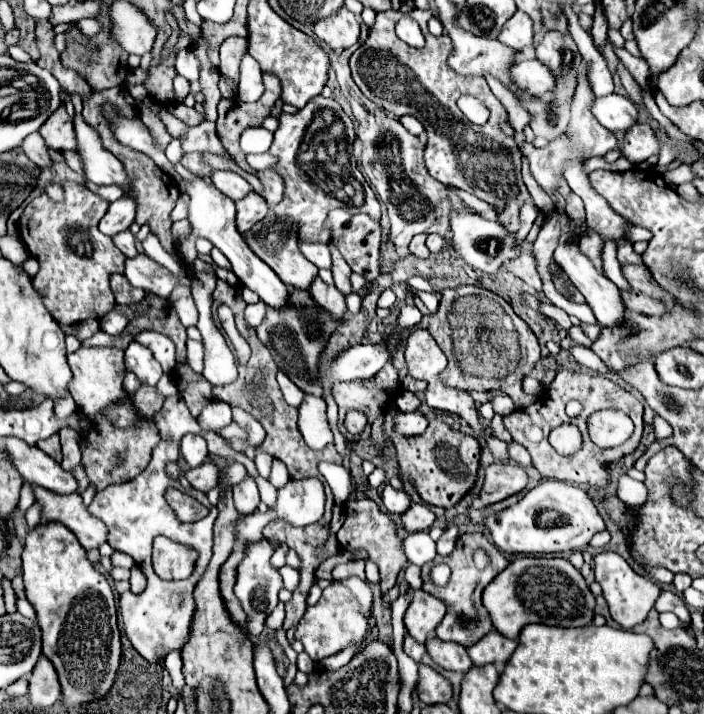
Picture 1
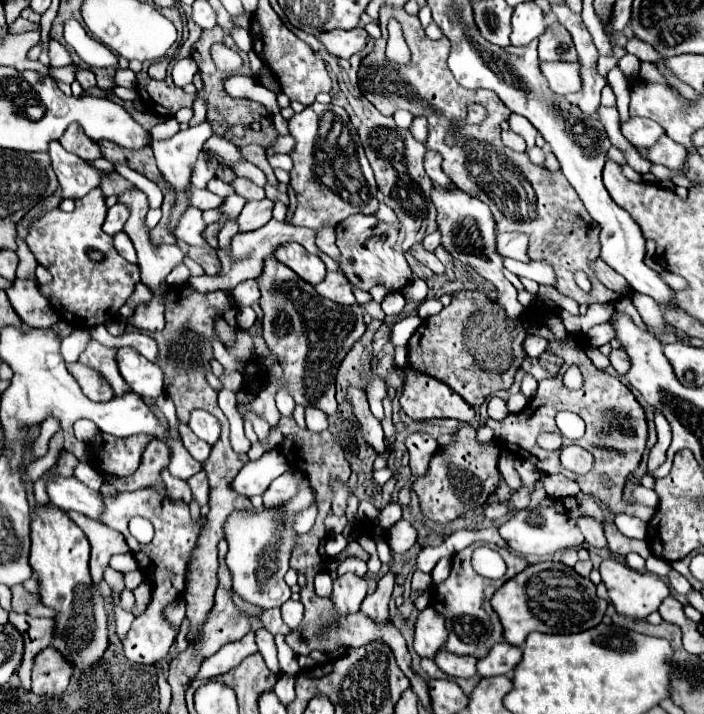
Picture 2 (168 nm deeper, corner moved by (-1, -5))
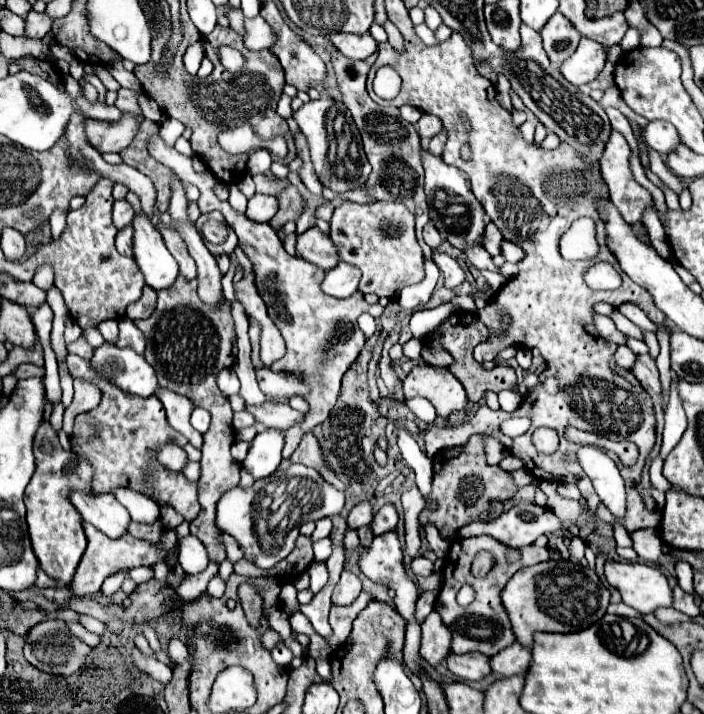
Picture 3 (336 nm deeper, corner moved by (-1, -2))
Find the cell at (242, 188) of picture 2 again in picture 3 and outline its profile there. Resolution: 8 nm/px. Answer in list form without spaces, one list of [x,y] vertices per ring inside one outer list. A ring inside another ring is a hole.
[[[257,174],[257,176],[253,176],[253,180],[257,184],[257,192],[261,192],[261,194],[279,194],[289,184],[287,178],[273,180],[273,178],[265,176],[265,174]]]

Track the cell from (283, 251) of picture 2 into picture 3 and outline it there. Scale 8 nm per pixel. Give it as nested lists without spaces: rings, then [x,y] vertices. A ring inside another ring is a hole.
[[[317,226],[299,234],[297,256],[321,266],[323,270],[331,270],[339,264],[339,254],[337,254],[337,248],[335,248],[331,236],[321,232]]]

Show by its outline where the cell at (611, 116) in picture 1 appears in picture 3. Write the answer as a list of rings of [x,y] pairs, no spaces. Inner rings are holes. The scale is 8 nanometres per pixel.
[[[655,120],[655,122],[649,122],[647,128],[643,128],[645,132],[645,140],[651,148],[655,148],[659,154],[667,156],[671,152],[677,150],[677,146],[681,144],[681,136],[677,132],[677,128],[673,124],[667,124],[667,122],[661,122],[661,120]]]

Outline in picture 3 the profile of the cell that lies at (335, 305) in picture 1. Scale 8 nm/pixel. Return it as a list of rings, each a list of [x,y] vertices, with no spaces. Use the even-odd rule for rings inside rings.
[[[339,262],[333,270],[329,270],[325,274],[321,288],[329,296],[347,298],[357,290],[359,280],[361,280],[361,270],[357,266],[347,264],[347,262]]]

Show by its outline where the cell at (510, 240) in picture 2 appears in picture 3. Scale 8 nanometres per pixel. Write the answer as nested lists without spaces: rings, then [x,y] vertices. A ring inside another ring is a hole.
[[[487,222],[487,226],[485,226],[485,232],[483,232],[483,246],[485,246],[485,250],[491,254],[491,256],[497,256],[499,252],[501,252],[501,240],[503,240],[503,236],[501,236],[501,232],[497,230],[497,226],[495,224],[491,224],[491,222]]]

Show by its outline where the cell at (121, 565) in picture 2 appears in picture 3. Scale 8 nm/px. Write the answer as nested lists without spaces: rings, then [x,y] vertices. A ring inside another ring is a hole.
[[[119,572],[119,574],[113,574],[113,576],[109,576],[105,582],[103,582],[103,586],[101,586],[101,592],[105,594],[105,596],[113,596],[119,588],[121,588],[121,582],[123,582],[123,578],[125,578],[127,574],[125,572]]]

